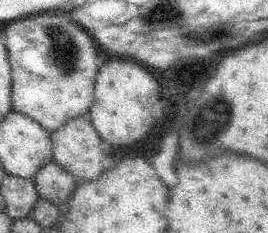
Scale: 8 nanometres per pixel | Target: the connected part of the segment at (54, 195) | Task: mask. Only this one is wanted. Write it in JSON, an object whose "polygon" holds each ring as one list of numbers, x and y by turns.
{"polygon":[[50,160,46,166,38,170,34,176,39,196,54,202,59,208,66,206,66,200,72,196,76,188,76,177,66,172,56,161]]}

